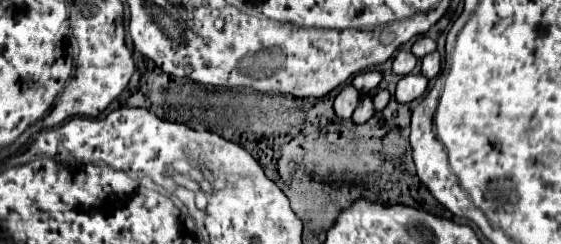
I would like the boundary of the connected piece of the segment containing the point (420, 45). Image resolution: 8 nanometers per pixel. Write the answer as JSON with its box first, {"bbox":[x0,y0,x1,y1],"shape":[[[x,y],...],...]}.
{"bbox":[413,37,437,57],"shape":[[[419,37],[415,43],[413,43],[413,55],[415,57],[425,57],[429,51],[435,51],[437,49],[437,45],[435,45],[435,41],[431,39],[431,37]]]}

